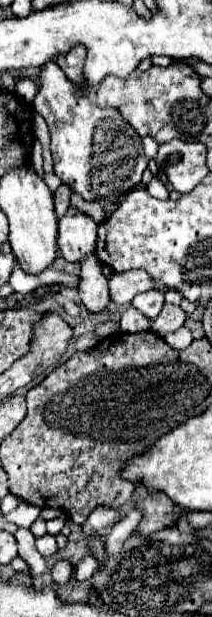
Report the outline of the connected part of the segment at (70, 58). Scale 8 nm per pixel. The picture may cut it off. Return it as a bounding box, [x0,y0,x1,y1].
[57,44,87,82]

